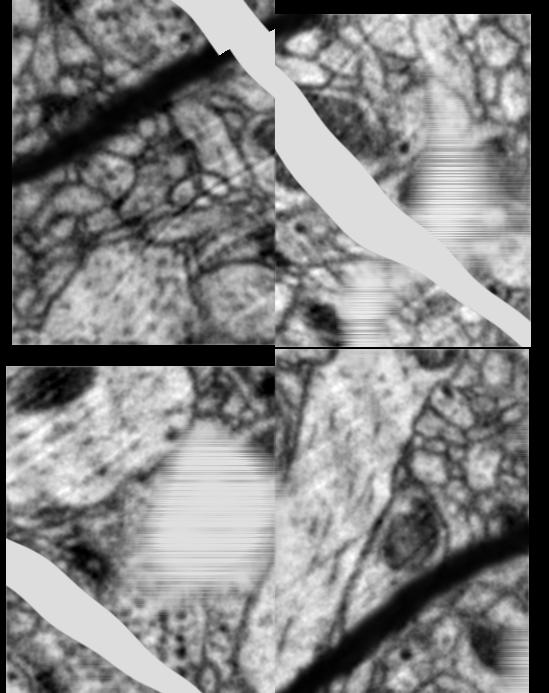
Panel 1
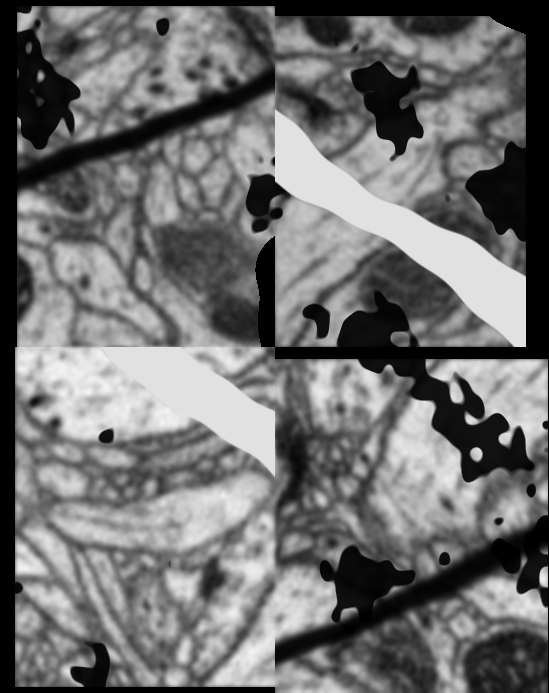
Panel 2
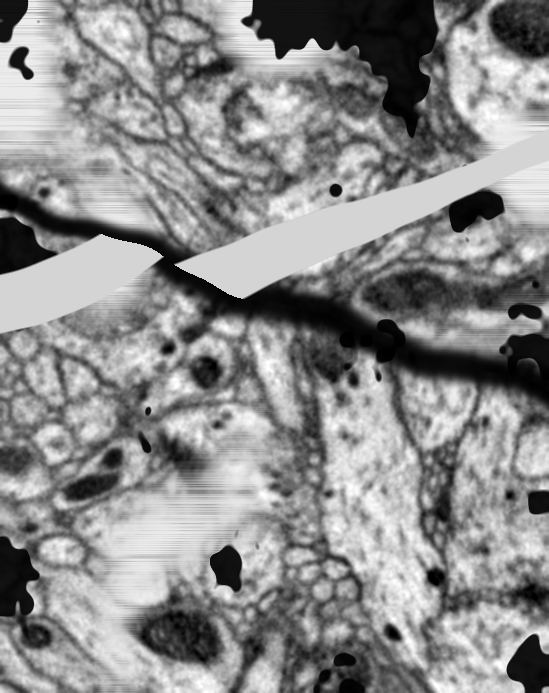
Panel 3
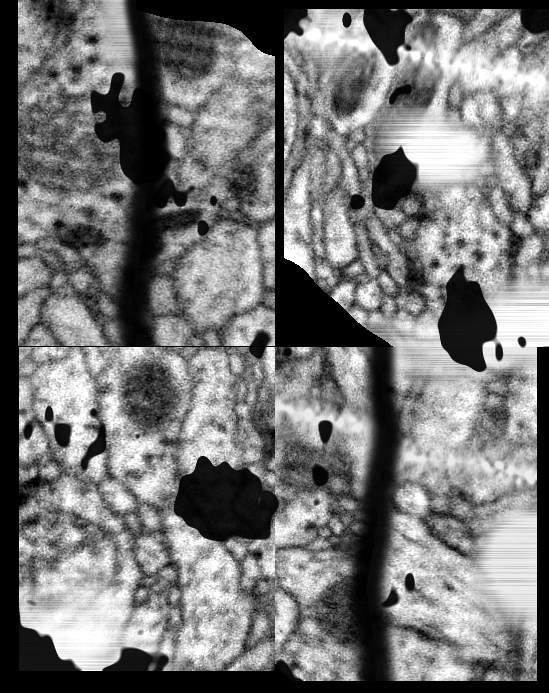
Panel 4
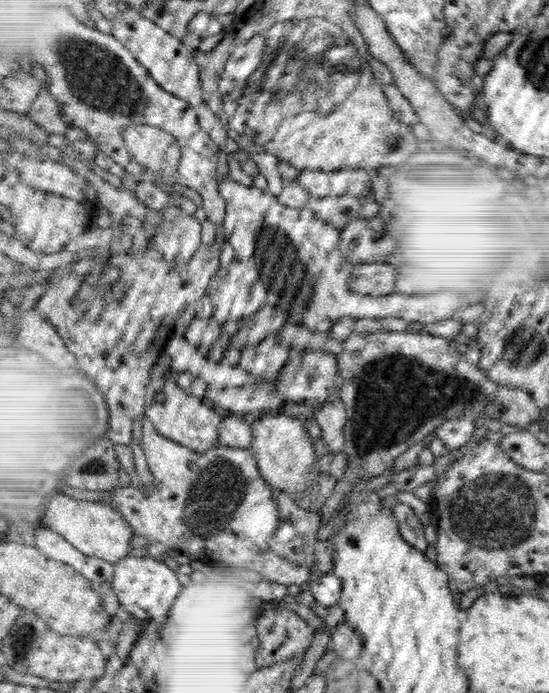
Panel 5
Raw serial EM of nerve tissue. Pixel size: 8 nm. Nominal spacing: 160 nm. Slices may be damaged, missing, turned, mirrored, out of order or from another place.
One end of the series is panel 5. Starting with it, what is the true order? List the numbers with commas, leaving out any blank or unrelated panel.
5, 4, 3, 2, 1

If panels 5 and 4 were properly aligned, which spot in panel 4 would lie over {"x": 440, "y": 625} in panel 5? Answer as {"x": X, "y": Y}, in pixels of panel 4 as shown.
{"x": 395, "y": 617}

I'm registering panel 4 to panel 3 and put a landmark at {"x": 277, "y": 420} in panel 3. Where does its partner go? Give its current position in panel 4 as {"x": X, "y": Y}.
{"x": 362, "y": 351}

